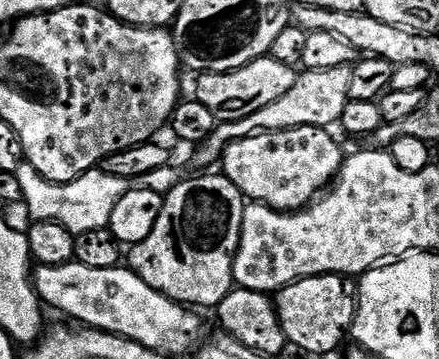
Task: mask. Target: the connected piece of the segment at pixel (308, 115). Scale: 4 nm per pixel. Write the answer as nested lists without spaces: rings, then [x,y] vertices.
[[[331,67],[330,69],[311,69],[298,72],[295,87],[283,95],[283,99],[275,99],[275,103],[267,103],[263,111],[255,111],[255,115],[247,115],[238,121],[223,121],[218,124],[206,141],[196,146],[197,161],[205,167],[213,167],[220,162],[227,146],[233,141],[249,137],[253,133],[270,133],[280,129],[294,129],[295,127],[333,127],[338,124],[343,115],[343,107],[347,107],[349,92],[351,91],[351,68]]]

